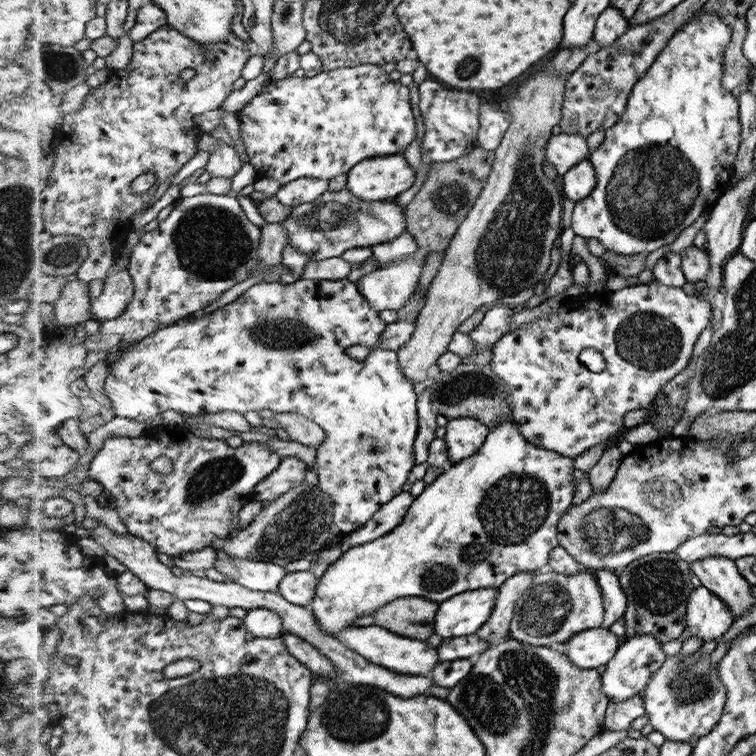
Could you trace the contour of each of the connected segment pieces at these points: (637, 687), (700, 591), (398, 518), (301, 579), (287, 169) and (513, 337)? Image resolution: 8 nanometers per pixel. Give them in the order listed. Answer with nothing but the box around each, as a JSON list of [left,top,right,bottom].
[[602,634,667,702],[687,585,736,643],[341,491,415,549],[280,570,316,607],[237,65,416,184],[491,279,713,458]]

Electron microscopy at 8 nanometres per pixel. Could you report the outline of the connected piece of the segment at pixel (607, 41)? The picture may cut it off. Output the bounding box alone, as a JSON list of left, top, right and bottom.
[593,6,630,46]

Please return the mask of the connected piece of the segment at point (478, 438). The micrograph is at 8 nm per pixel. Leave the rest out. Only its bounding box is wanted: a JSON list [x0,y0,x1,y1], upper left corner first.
[443,418,488,465]

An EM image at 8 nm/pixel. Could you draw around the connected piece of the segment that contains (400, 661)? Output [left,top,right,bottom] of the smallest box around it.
[337,625,441,676]

